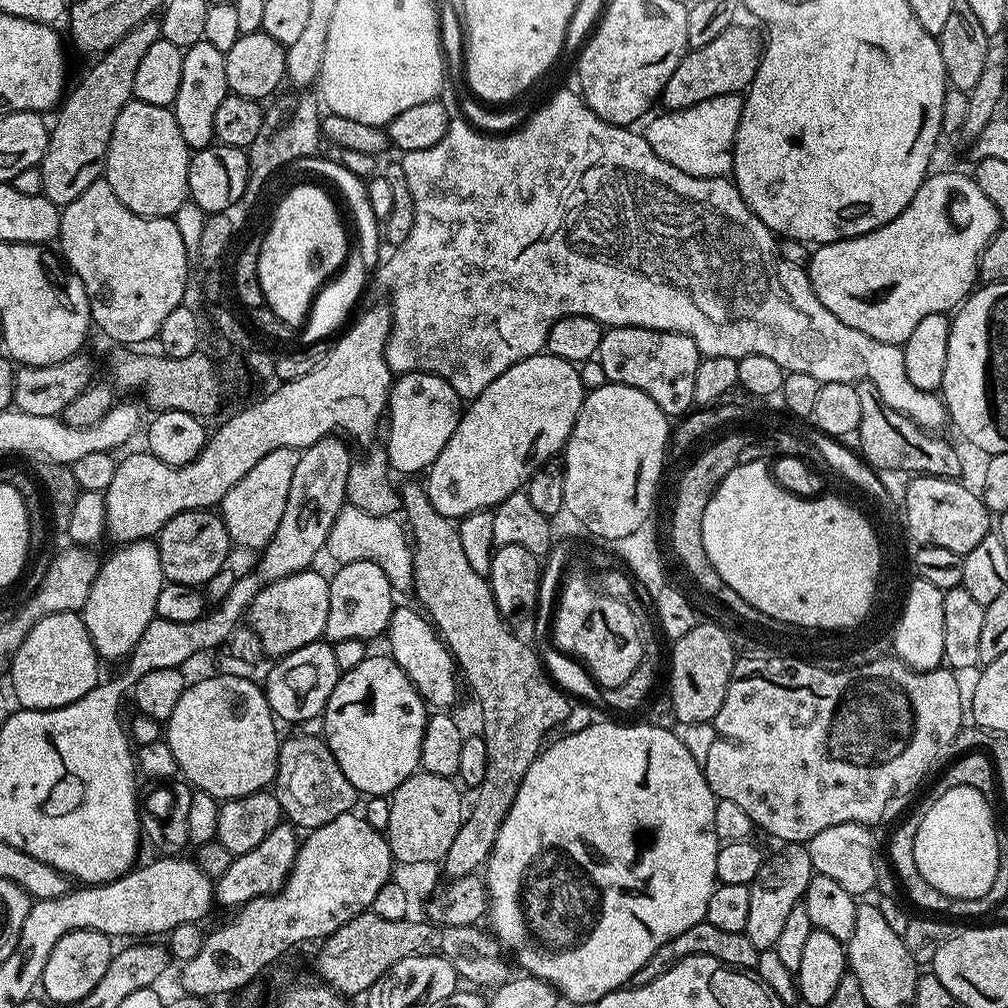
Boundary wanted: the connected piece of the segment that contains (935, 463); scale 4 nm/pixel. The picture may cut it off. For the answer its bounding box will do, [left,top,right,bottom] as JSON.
[856,380,961,478]

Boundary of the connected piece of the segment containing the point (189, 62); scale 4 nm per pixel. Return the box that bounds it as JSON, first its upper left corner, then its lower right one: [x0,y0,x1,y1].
[171,39,230,149]

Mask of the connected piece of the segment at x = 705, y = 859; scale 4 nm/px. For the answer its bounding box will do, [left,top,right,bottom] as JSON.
[482,724,721,1005]

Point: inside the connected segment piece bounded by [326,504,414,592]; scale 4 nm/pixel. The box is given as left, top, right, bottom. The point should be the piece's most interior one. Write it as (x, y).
(356, 536)

